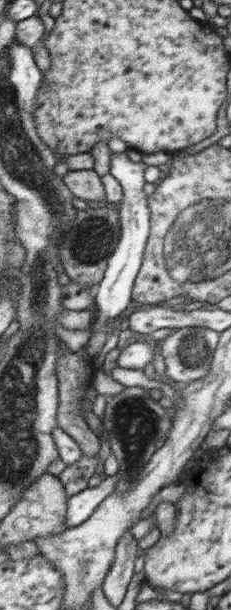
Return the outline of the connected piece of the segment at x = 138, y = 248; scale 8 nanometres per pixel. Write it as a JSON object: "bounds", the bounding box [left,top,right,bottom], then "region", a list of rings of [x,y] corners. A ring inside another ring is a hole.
{"bounds":[80,152,151,396],"region":[[[111,152],[111,165],[110,173],[121,183],[123,187],[123,198],[119,203],[119,222],[121,234],[119,242],[117,242],[115,250],[111,253],[108,260],[107,268],[104,272],[104,277],[100,280],[99,284],[95,286],[95,310],[96,317],[91,326],[93,333],[89,339],[88,344],[80,352],[83,354],[85,364],[89,366],[90,376],[88,380],[82,384],[84,396],[87,390],[94,389],[93,377],[97,369],[93,367],[93,361],[98,358],[105,341],[108,339],[109,330],[112,321],[123,312],[129,303],[132,302],[132,292],[134,287],[134,280],[138,275],[138,270],[142,265],[144,250],[148,241],[151,224],[151,213],[147,204],[148,197],[143,192],[143,187],[148,185],[144,179],[144,170],[147,165],[144,163],[133,163],[128,159],[125,153],[113,154]]]}

